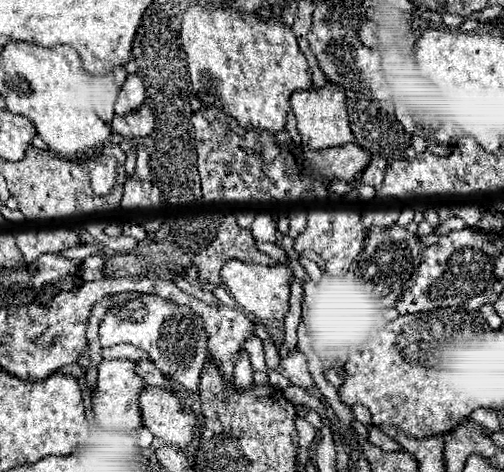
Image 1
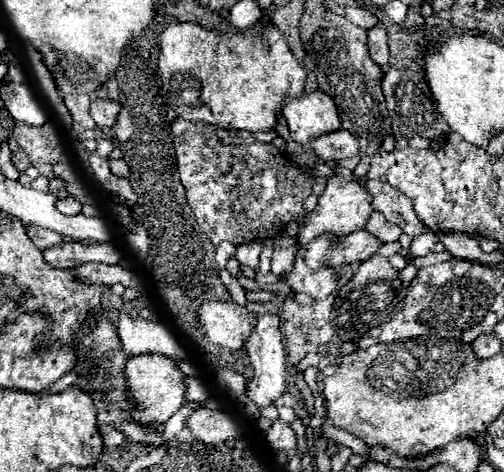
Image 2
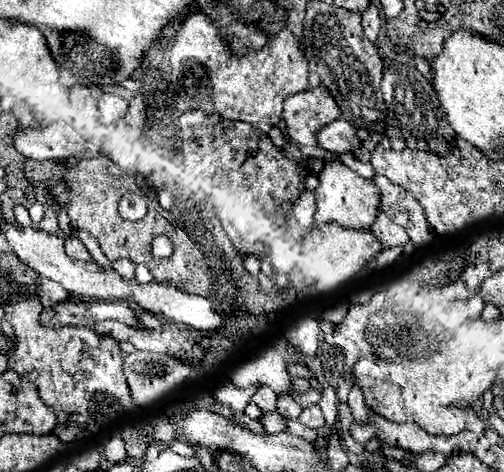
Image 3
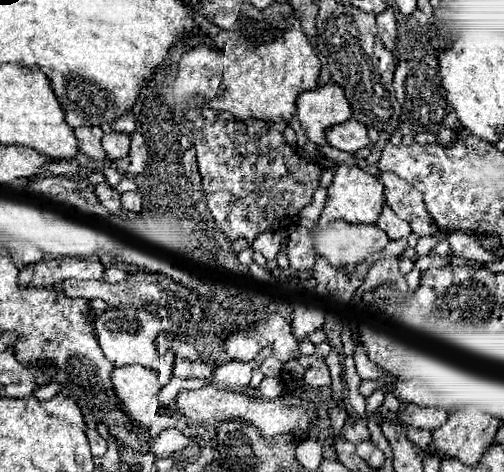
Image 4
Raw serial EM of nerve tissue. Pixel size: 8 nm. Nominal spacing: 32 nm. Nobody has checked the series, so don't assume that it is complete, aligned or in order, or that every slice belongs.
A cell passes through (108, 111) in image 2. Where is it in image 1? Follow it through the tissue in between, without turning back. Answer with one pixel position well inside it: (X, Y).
(131, 95)

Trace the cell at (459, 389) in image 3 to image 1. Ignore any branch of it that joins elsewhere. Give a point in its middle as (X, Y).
(424, 373)

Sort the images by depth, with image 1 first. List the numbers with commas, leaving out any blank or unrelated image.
1, 2, 4, 3

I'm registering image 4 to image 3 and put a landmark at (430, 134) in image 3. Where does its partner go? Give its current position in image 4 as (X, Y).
(439, 130)

